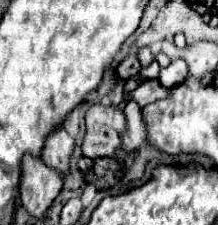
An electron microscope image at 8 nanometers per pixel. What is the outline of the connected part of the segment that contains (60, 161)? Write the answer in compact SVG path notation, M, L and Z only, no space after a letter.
M57 126L45 138L45 144L43 144L43 150L41 150L41 160L45 164L49 164L51 168L55 168L57 172L67 174L69 172L69 158L71 158L73 146L75 146L73 138L65 132L63 126Z

